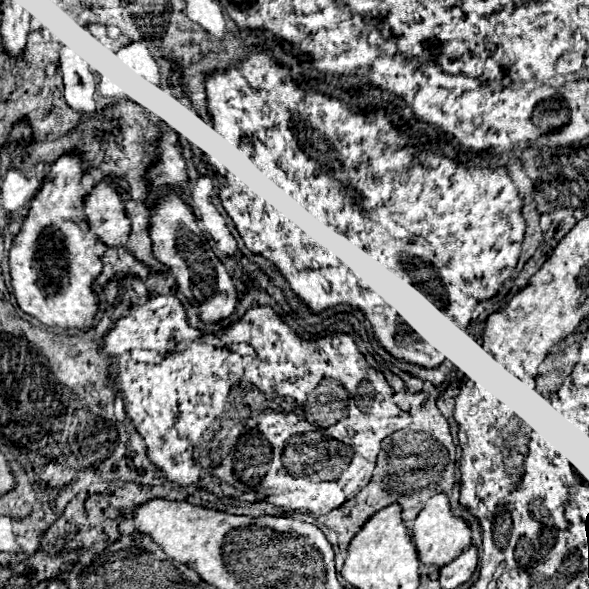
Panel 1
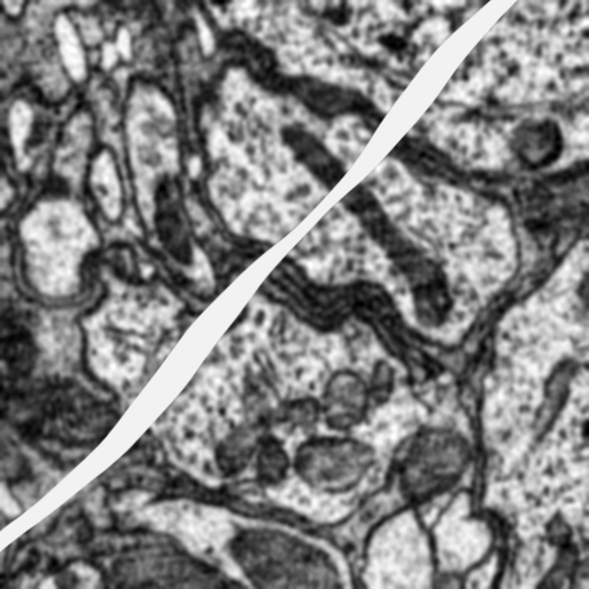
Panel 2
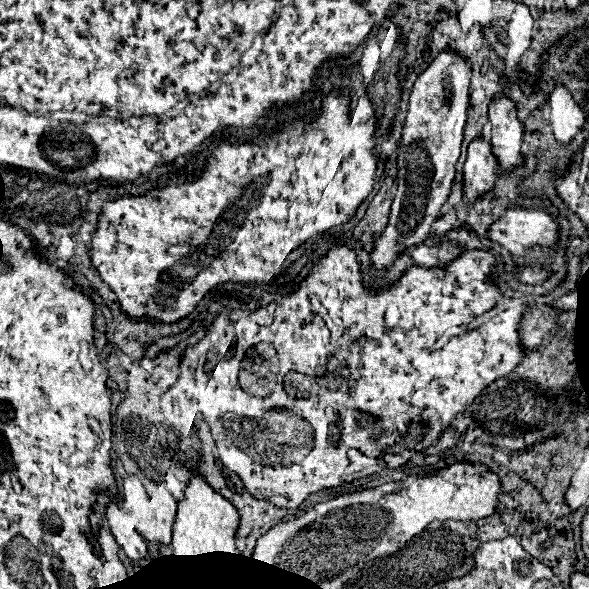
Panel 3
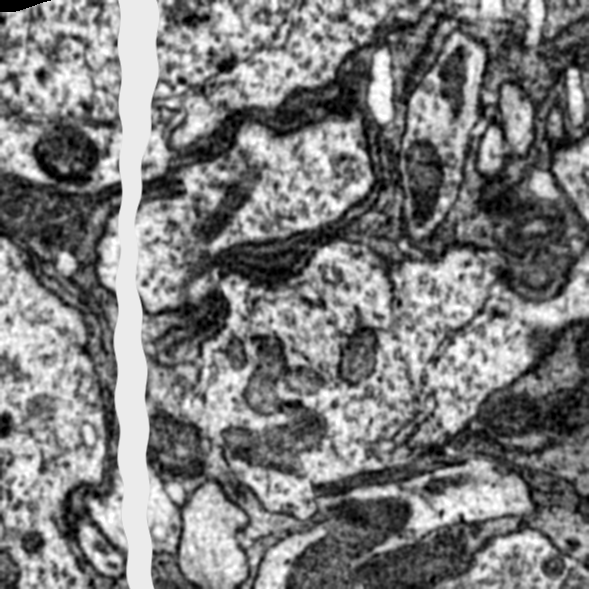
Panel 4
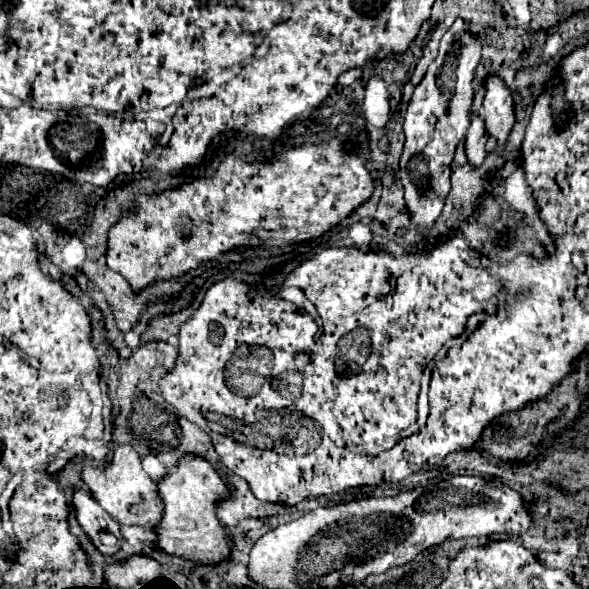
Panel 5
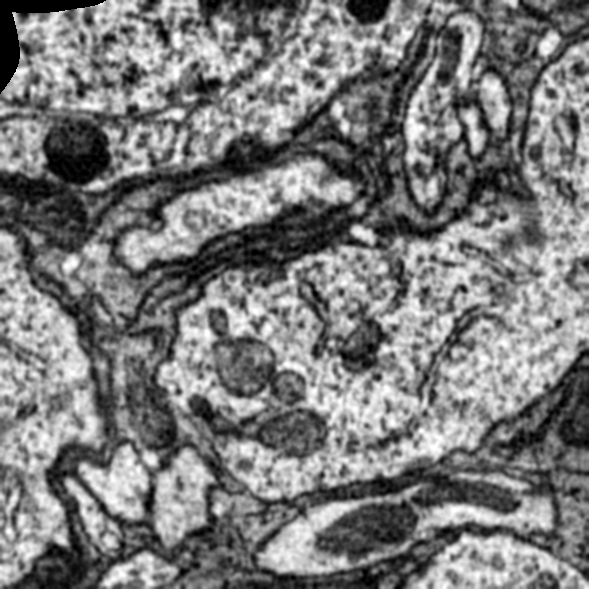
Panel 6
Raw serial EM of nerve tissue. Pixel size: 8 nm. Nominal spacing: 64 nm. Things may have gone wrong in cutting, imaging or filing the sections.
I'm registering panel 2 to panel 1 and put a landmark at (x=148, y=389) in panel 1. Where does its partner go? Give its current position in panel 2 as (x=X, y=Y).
(x=144, y=375)

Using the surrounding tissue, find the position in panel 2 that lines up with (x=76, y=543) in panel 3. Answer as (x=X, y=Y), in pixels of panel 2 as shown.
(x=533, y=558)

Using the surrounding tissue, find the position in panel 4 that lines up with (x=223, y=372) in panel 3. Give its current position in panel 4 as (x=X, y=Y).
(x=233, y=396)

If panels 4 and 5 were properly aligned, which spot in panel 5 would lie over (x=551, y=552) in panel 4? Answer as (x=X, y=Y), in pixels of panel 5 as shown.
(x=529, y=568)

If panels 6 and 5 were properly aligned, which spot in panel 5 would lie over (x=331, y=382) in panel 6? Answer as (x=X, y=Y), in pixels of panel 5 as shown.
(x=328, y=377)

